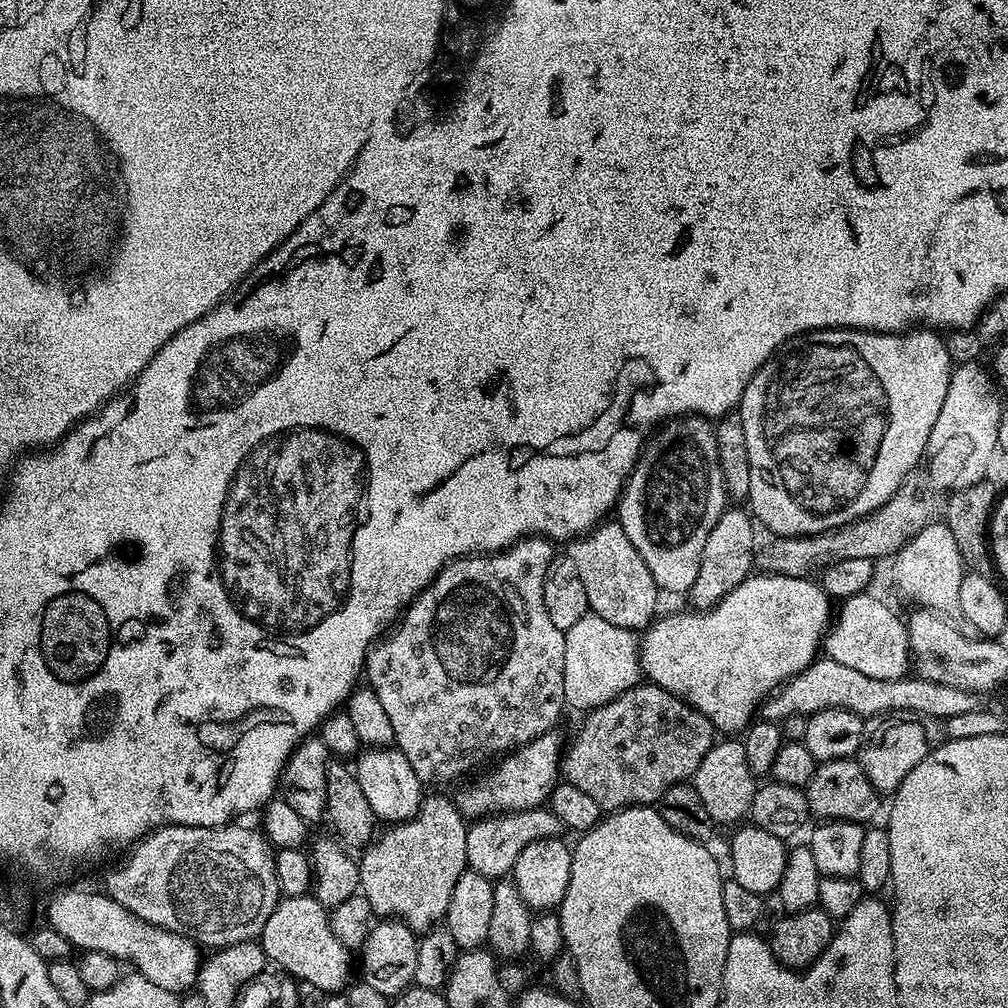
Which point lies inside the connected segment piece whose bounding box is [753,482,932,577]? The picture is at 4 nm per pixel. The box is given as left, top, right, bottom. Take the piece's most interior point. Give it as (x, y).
(884, 532)

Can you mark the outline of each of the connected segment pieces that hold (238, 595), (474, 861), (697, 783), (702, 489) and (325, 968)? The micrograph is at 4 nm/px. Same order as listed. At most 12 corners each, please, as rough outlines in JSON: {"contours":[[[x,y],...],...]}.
{"contours":[[[328,424],[236,460],[212,572],[280,644],[352,600],[372,460]],[[547,806],[467,825],[467,867],[493,882],[530,842],[560,838]],[[717,739],[690,782],[713,825],[751,813],[758,780],[739,739]],[[711,419],[649,435],[618,522],[657,588],[691,593],[726,511]],[[311,894],[285,896],[258,937],[275,967],[320,994],[354,968]]]}

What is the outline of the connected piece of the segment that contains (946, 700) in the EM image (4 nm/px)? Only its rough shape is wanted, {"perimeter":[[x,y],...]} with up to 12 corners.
{"perimeter":[[817,658],[764,697],[759,719],[824,708],[894,710],[940,721],[982,707],[981,693],[870,678]]}

